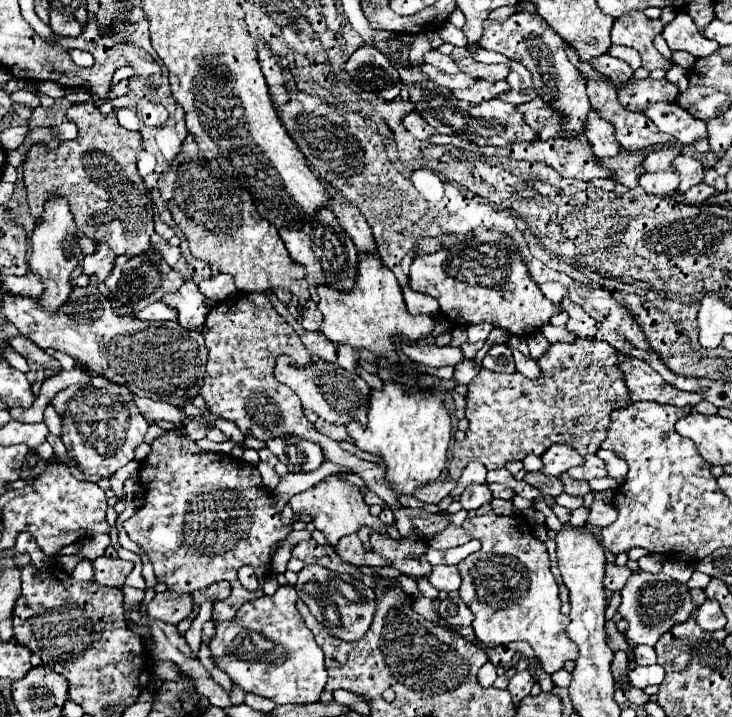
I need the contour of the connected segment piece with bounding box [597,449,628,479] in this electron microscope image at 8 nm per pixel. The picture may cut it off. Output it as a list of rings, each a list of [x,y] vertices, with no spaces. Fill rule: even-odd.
[[[599,449],[597,452],[602,460],[606,464],[607,475],[614,479],[624,478],[628,472],[628,465],[625,460],[618,458],[615,453]]]

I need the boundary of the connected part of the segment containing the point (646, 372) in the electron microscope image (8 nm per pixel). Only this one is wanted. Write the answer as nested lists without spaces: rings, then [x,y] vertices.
[[[621,357],[621,371],[631,393],[631,403],[635,401],[655,401],[669,403],[675,407],[695,407],[701,401],[699,393],[679,391],[667,385],[657,371],[653,371],[645,361],[635,357]]]

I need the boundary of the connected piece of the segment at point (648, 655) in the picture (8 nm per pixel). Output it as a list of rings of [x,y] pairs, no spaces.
[[[637,645],[635,647],[635,659],[637,659],[637,665],[651,665],[651,663],[657,662],[656,651],[647,645]]]

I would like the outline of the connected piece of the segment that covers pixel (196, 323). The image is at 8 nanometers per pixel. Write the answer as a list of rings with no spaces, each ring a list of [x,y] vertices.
[[[187,279],[179,291],[169,293],[163,297],[163,303],[169,307],[175,307],[179,313],[179,323],[185,329],[195,329],[199,331],[205,325],[205,317],[209,313],[209,307],[205,303],[205,295],[197,289],[197,285]]]

